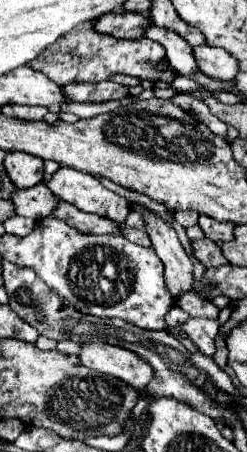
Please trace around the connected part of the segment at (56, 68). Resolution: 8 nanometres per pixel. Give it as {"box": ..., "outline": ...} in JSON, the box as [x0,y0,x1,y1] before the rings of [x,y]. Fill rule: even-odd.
{"box":[30,21,172,85],"outline":[[[88,21],[84,25],[76,25],[76,29],[72,29],[72,33],[66,33],[64,37],[60,37],[60,41],[56,41],[48,49],[44,49],[44,53],[40,53],[40,57],[36,57],[36,61],[30,61],[30,65],[32,65],[32,69],[40,69],[40,73],[44,73],[48,79],[56,81],[58,85],[82,83],[82,81],[104,81],[118,73],[132,75],[138,79],[150,79],[150,81],[162,79],[162,81],[172,83],[170,71],[162,73],[154,67],[156,61],[164,61],[164,59],[166,59],[166,53],[160,43],[144,39],[144,37],[136,39],[136,41],[126,41],[126,39],[102,35],[102,33],[94,31],[92,21]]]}

